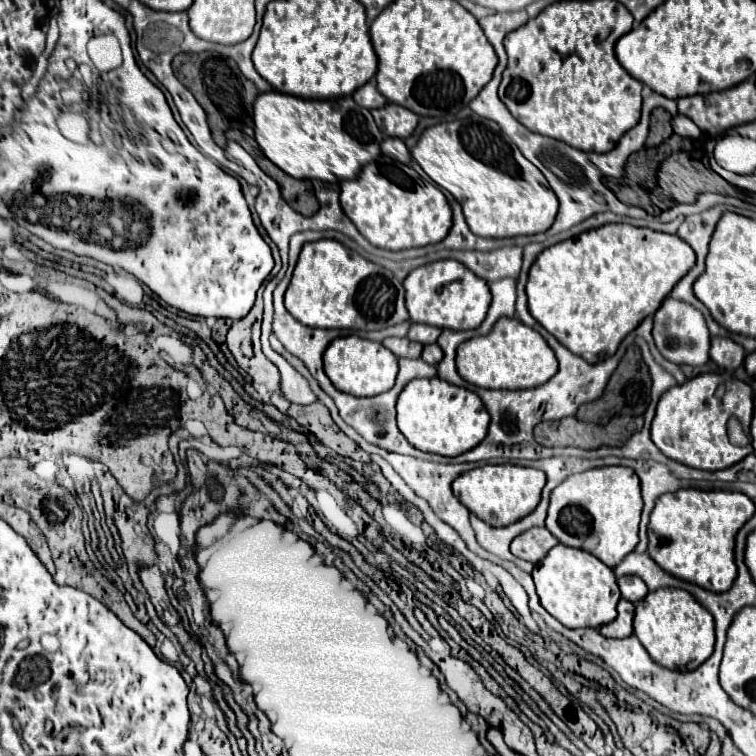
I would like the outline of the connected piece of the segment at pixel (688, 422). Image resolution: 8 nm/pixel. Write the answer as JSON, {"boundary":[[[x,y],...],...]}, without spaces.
{"boundary":[[[698,374],[684,384],[672,386],[664,392],[656,406],[656,416],[652,420],[652,442],[672,460],[678,460],[686,466],[700,470],[724,470],[744,456],[752,452],[752,446],[734,446],[726,436],[726,422],[730,416],[738,416],[744,430],[748,430],[754,404],[752,404],[752,388],[744,382],[736,380],[734,396],[718,396],[718,388],[728,388],[730,378],[726,374]]]}

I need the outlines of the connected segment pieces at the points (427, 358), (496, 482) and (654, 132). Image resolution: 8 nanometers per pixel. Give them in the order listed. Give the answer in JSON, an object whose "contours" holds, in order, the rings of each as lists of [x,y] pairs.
{"contours":[[[[428,344],[428,346],[424,346],[424,350],[422,350],[422,360],[424,362],[428,362],[428,364],[432,364],[432,366],[436,366],[440,360],[442,360],[442,350],[440,350],[440,346],[438,344]]],[[[486,464],[460,474],[452,482],[454,496],[478,518],[490,526],[506,526],[528,516],[540,502],[540,492],[546,484],[546,474],[538,468],[516,464]]],[[[656,108],[652,112],[650,134],[648,134],[648,140],[646,140],[646,148],[660,146],[664,140],[668,140],[674,134],[672,126],[670,126],[670,120],[672,120],[672,114],[668,114],[664,108]]]]}

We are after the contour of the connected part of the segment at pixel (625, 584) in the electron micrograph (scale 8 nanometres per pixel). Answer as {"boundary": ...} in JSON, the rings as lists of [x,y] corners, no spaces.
{"boundary":[[[622,576],[618,578],[618,586],[620,586],[622,596],[628,598],[630,602],[638,602],[648,594],[648,586],[638,576]]]}

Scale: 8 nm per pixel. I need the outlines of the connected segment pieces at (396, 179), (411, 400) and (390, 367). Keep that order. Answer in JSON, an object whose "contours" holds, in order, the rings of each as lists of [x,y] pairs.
{"contours":[[[[382,160],[366,164],[358,178],[340,182],[340,204],[358,232],[374,246],[386,250],[406,250],[440,242],[452,226],[452,210],[446,196],[422,180],[402,162]]],[[[416,378],[410,380],[396,402],[398,428],[406,440],[424,452],[436,452],[442,456],[458,456],[472,450],[488,432],[488,410],[478,394],[452,386],[440,378]]],[[[342,336],[330,342],[324,352],[324,372],[332,384],[352,396],[376,396],[394,386],[398,374],[398,358],[380,342],[360,336]]]]}

